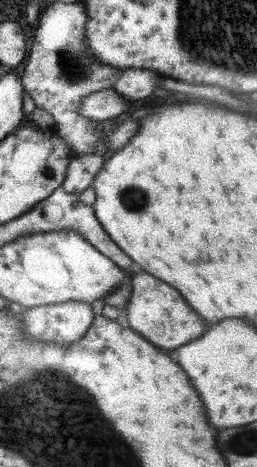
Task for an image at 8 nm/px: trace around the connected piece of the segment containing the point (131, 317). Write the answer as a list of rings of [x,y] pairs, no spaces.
[[[136,272],[133,274],[131,286],[130,301],[125,308],[129,326],[151,344],[157,344],[160,349],[173,350],[199,338],[204,333],[208,324],[203,324],[197,312],[193,312],[189,304],[185,304],[183,296],[177,294],[177,290],[165,284],[163,280],[157,280],[147,272]]]

